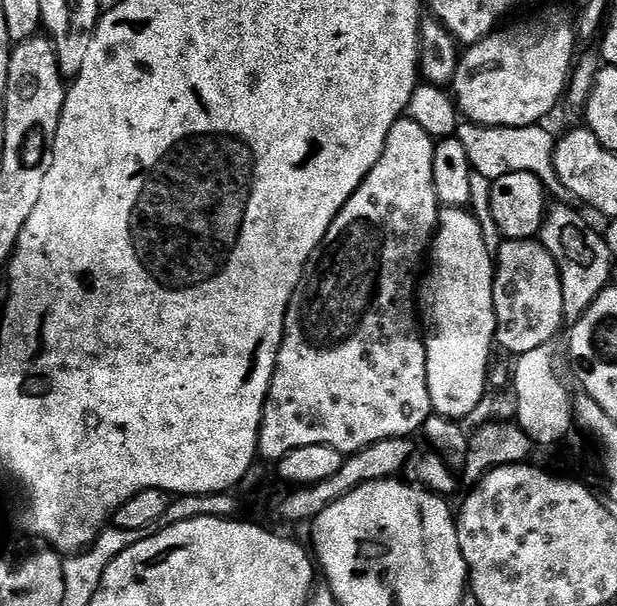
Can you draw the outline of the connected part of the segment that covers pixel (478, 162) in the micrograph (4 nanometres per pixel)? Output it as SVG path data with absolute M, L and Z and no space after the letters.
M473 124L464 126L464 130L456 130L454 137L460 140L468 153L471 169L491 182L509 172L532 172L542 182L547 193L560 204L575 205L576 197L564 186L556 174L554 164L555 135L551 135L543 125L533 126L496 126L479 127Z

